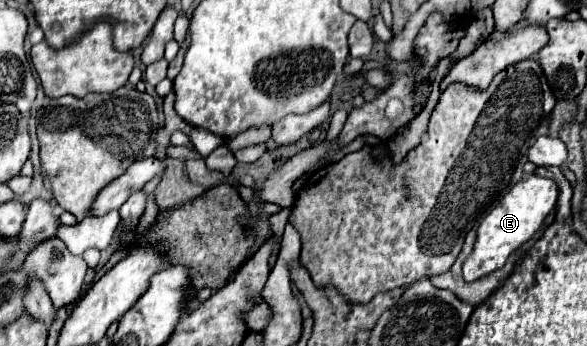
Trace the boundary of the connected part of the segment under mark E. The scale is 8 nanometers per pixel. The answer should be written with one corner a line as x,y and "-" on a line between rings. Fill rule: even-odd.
529,175
529,177
521,179
519,183
515,183
503,195
503,199
489,211
489,215
481,221
481,225
477,229
475,247
463,263
463,279
477,281
479,277
501,269
505,265
507,257
537,233
537,229
541,227
545,217
553,211
557,197
559,197
559,191
557,191
557,185
553,179

